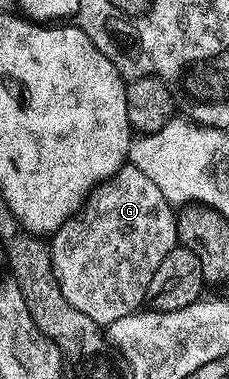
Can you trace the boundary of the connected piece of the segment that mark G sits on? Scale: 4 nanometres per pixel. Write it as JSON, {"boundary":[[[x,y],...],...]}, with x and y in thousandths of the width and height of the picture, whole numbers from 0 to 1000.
{"boundary":[[[563,430],[520,443],[218,625],[223,702],[301,807],[437,860],[611,821],[686,702],[773,649],[769,578],[769,551],[655,470]]]}

